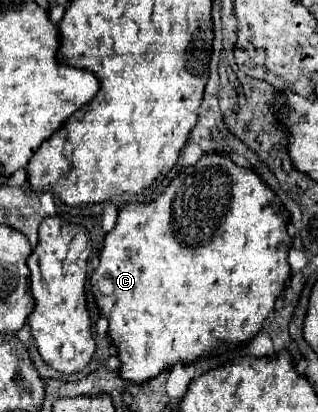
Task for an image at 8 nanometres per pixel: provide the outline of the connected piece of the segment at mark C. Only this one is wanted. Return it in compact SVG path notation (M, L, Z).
M207 153L203 155L195 165L187 167L179 177L175 177L163 191L163 195L141 201L141 203L127 203L119 209L117 225L105 235L105 245L99 255L99 267L91 275L93 295L103 315L109 317L109 337L119 349L119 361L121 361L121 377L129 379L133 383L143 383L145 379L151 379L159 375L163 369L171 369L175 363L187 363L195 361L203 353L211 351L219 343L239 343L249 341L255 337L255 333L261 329L261 323L265 317L273 311L275 299L281 295L281 291L287 285L287 279L291 277L291 267L287 263L287 253L291 249L291 235L287 233L287 221L285 217L279 217L279 199L277 193L257 175L253 169L235 165L229 155L225 153Z

